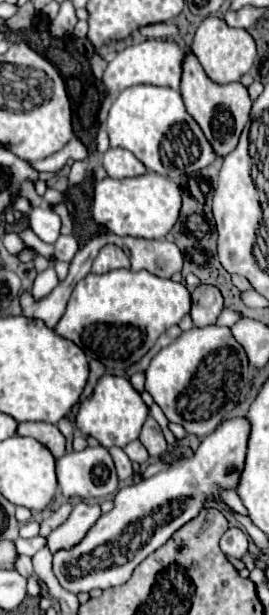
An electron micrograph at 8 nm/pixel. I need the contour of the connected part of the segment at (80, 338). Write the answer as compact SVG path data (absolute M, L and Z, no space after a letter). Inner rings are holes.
M116 269L104 275L86 275L68 301L56 333L74 341L88 359L104 363L112 375L124 375L124 369L136 363L156 339L190 311L190 293L182 283L156 277L148 271Z

